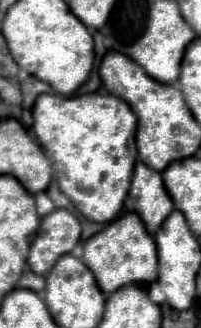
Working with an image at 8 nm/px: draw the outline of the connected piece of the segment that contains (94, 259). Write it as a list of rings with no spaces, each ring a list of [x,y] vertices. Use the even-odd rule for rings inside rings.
[[[138,213],[120,215],[106,229],[102,229],[100,233],[96,233],[88,241],[84,241],[82,261],[94,273],[98,287],[106,295],[128,285],[130,281],[138,281],[138,283],[148,285],[156,279],[156,271],[158,271],[156,243],[154,243],[152,235],[148,233],[148,229]]]

